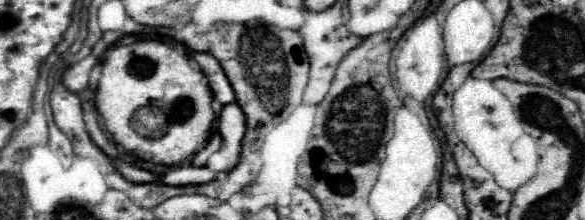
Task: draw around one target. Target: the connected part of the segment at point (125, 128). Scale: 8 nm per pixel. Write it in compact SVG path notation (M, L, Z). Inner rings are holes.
M138 39L132 46L112 46L102 62L102 76L96 88L96 110L106 132L126 152L154 164L178 166L198 152L198 144L206 144L210 124L216 118L212 108L212 90L202 72L194 70L185 48L175 48L156 39ZM158 106L164 110L168 132L162 138L146 138L136 132L130 122L138 108Z

